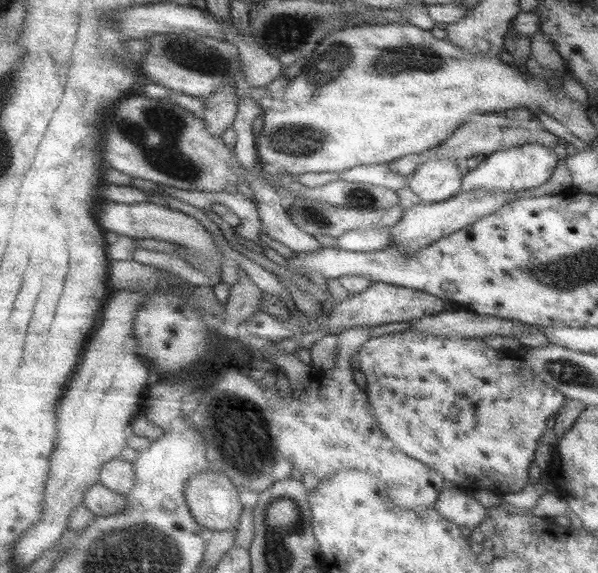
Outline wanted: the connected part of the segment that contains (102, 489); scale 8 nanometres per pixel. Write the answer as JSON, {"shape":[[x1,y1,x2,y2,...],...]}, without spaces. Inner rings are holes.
{"shape":[[102,483,93,484,86,491,82,503,97,516,120,514,127,507,125,495,112,492]]}

